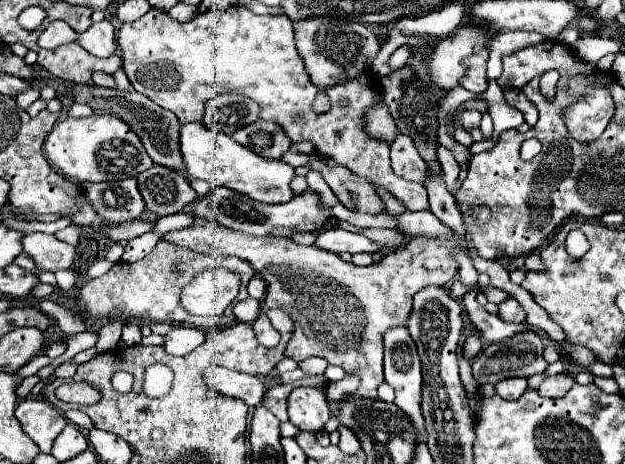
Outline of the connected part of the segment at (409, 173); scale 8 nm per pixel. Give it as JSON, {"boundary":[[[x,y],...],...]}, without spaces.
{"boundary":[[[397,135],[397,139],[391,145],[391,167],[393,167],[395,175],[399,175],[403,179],[425,183],[427,163],[419,157],[417,147],[411,141],[411,137]]]}

